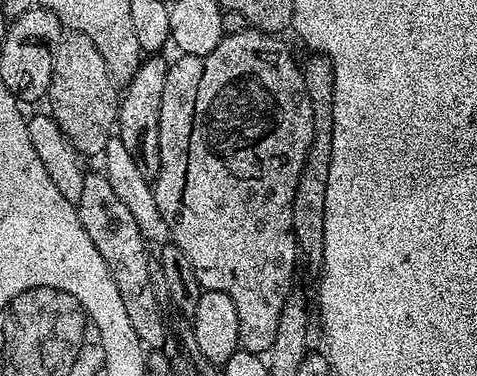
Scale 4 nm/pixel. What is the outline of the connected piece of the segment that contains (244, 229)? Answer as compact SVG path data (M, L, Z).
M253 29L231 35L223 34L220 45L207 55L177 56L175 63L169 64L168 81L164 81L164 97L160 105L160 173L153 180L152 186L156 205L160 205L160 213L164 213L164 221L168 221L170 239L173 246L179 247L192 261L192 269L196 273L196 281L200 281L203 291L219 291L228 293L236 305L236 317L240 321L239 348L253 355L265 356L269 352L272 341L276 341L276 325L280 321L280 309L284 309L286 298L292 293L290 287L294 283L294 262L299 262L298 242L294 240L292 225L292 201L296 197L296 185L300 181L300 173L304 169L304 161L308 157L308 149L314 136L312 121L312 101L308 101L308 93L304 89L304 77L299 60L294 60L292 52L286 48L285 38L268 31Z

